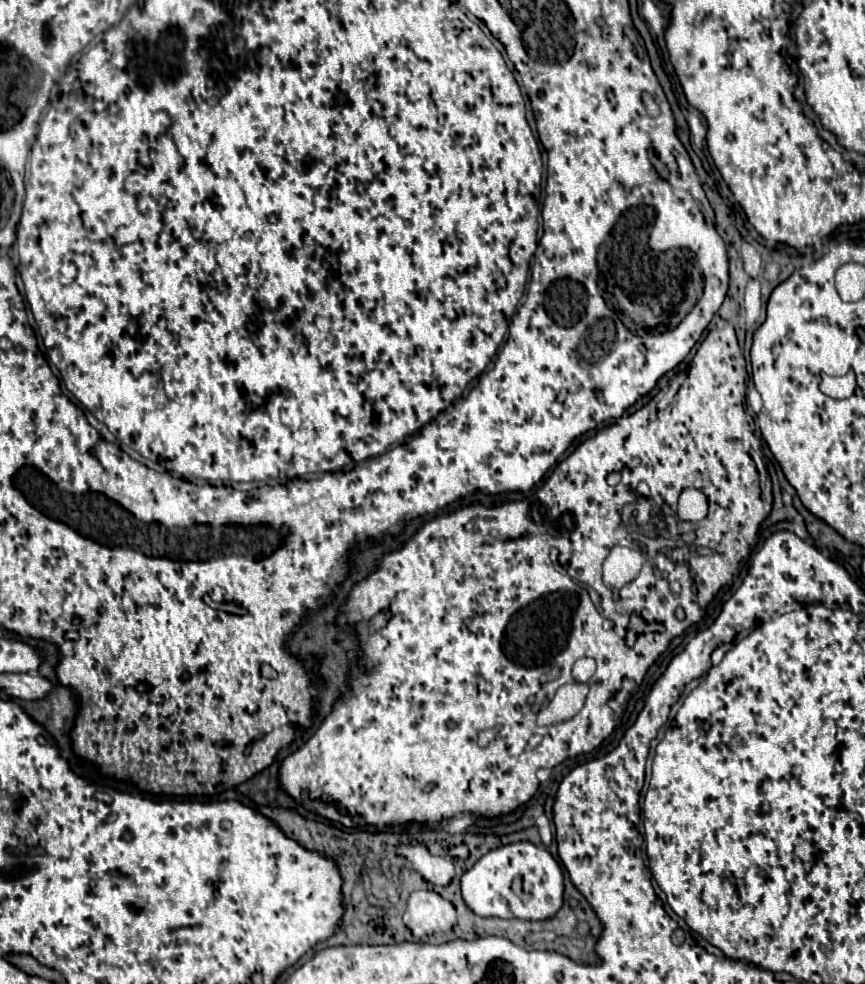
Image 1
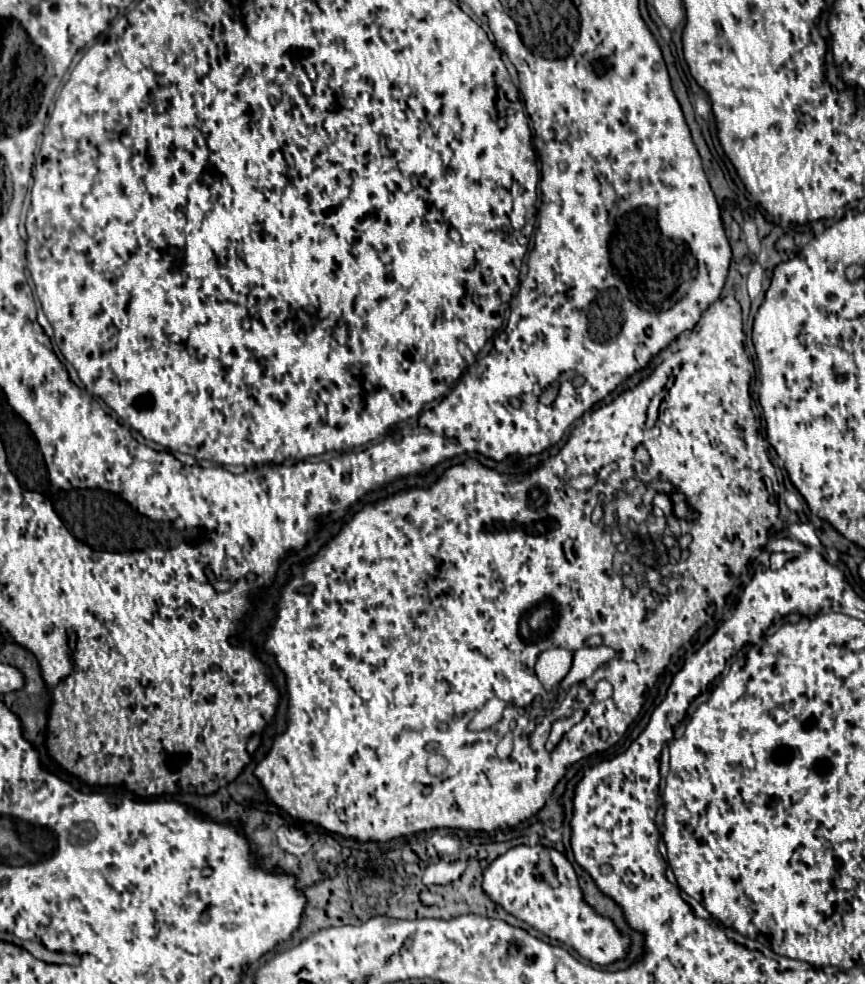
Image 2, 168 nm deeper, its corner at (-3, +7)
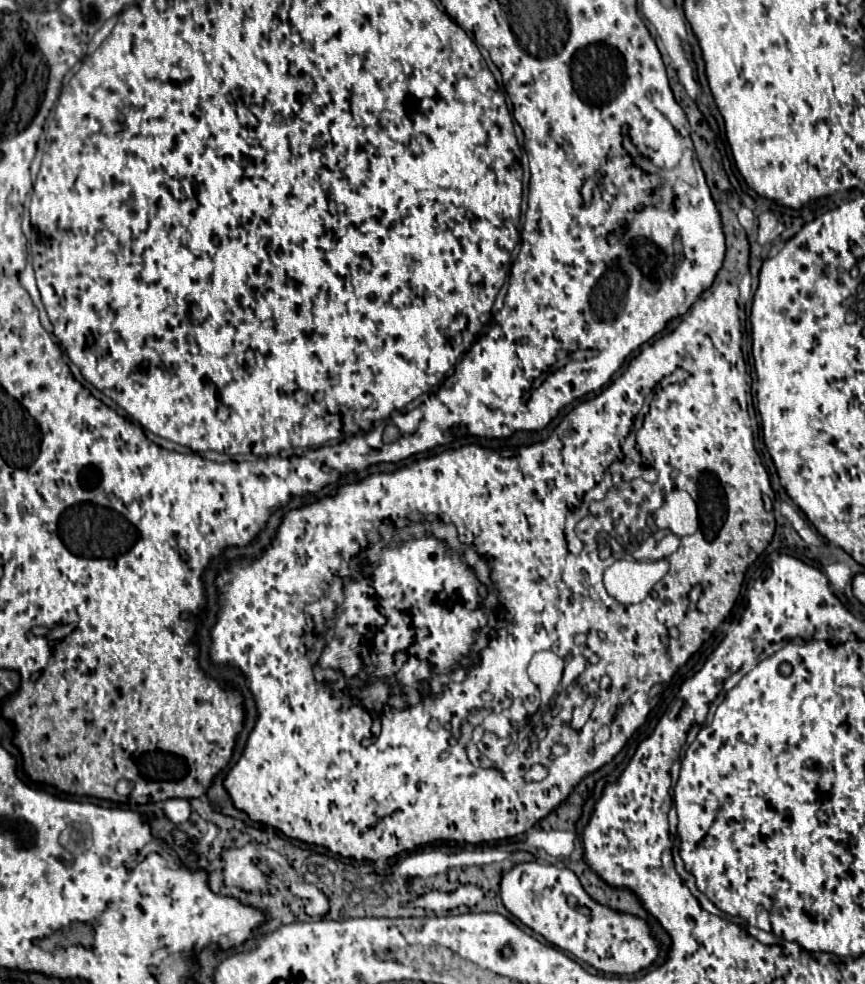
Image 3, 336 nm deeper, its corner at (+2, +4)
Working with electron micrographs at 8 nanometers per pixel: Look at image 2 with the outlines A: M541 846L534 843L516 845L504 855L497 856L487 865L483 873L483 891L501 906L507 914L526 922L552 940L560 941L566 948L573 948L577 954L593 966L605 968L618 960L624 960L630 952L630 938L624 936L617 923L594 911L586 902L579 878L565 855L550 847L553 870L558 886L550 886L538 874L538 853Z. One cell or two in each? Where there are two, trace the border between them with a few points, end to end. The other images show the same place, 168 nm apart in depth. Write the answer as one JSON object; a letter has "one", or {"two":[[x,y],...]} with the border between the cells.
{"A":"one"}

